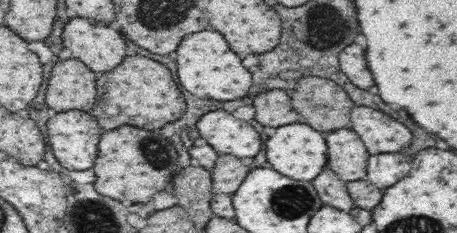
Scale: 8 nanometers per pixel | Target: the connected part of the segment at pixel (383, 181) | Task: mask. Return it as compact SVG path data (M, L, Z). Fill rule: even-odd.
M376 154L367 162L366 179L378 188L388 188L410 174L410 164L402 154Z

